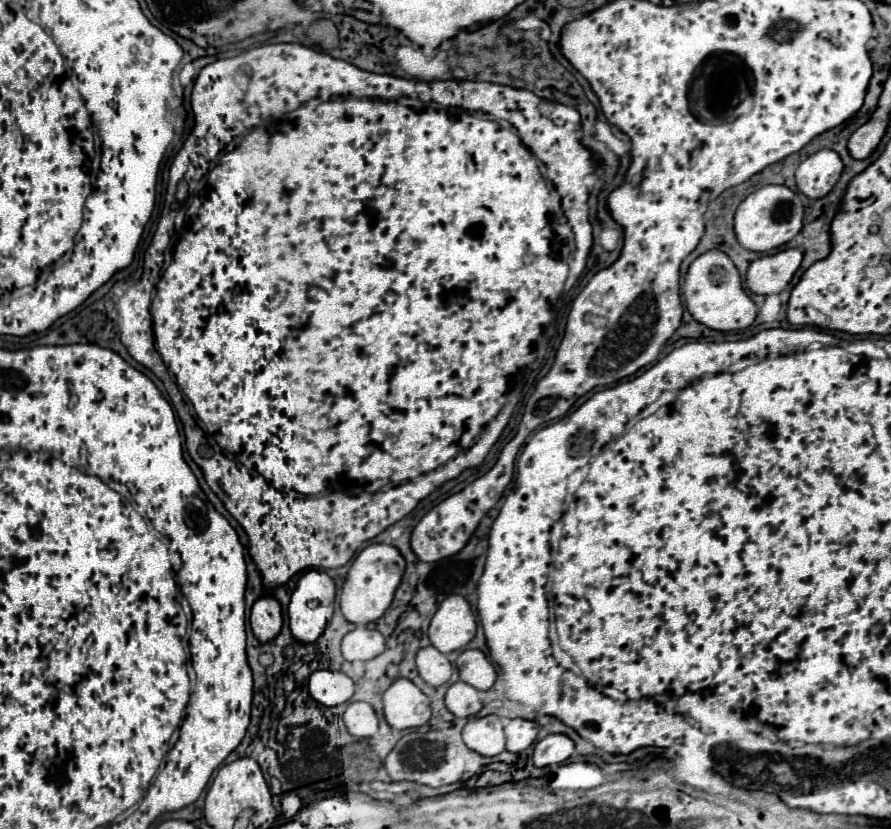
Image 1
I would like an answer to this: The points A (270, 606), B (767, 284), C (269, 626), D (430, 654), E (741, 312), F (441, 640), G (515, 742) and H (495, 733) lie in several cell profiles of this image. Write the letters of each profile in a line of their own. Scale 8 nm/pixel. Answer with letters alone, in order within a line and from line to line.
A C
B
D
E
F
G
H

